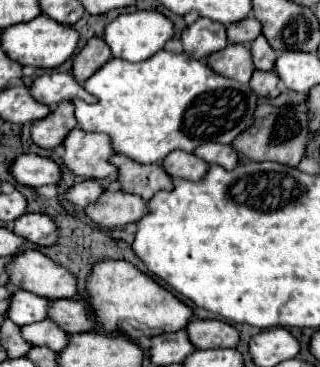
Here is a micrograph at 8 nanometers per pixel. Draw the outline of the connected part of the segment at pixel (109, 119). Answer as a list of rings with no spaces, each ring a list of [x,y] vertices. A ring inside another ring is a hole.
[[[160,50],[152,58],[136,64],[112,58],[84,82],[84,88],[86,92],[94,94],[98,102],[86,104],[78,98],[72,100],[78,128],[82,128],[84,132],[106,134],[114,152],[124,154],[140,164],[160,162],[172,150],[194,152],[196,146],[206,142],[230,144],[240,132],[244,132],[252,124],[252,114],[256,110],[258,100],[258,96],[248,88],[248,84],[240,84],[236,80],[212,72],[204,60],[194,60],[188,54],[172,54],[166,50]]]

